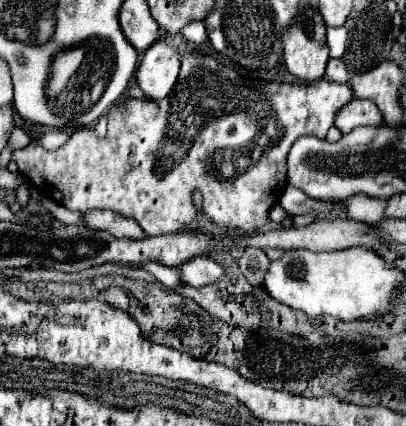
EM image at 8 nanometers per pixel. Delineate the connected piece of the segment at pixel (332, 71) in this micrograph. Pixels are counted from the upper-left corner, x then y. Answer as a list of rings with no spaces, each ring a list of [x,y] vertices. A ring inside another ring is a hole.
[[[329,59],[327,63],[327,71],[325,71],[325,77],[333,83],[347,83],[349,77],[347,77],[347,69],[343,65],[341,59]]]

